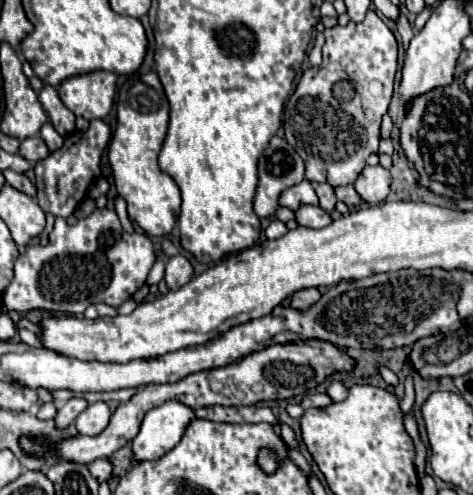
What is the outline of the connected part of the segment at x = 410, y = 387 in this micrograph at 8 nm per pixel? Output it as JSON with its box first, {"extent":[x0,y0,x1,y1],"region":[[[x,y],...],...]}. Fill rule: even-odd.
{"extent":[400,377,415,418],"region":[[[407,377],[404,382],[405,395],[401,400],[400,409],[404,414],[404,418],[412,411],[415,393],[414,393],[414,384],[411,377]]]}

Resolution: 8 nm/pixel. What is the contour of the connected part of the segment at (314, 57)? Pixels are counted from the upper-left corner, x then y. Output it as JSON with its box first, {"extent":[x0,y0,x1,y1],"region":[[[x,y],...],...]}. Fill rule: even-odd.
{"extent":[309,32,325,66],"region":[[[318,32],[313,45],[313,50],[309,52],[309,62],[311,66],[319,66],[322,63],[322,46],[325,42],[323,33]]]}

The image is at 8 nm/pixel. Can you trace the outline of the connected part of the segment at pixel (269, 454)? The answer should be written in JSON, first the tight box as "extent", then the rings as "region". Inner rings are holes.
{"extent":[257,448,279,474],"region":[[[261,448],[257,454],[257,466],[265,472],[265,474],[275,474],[279,468],[279,458],[277,452],[273,448]]]}

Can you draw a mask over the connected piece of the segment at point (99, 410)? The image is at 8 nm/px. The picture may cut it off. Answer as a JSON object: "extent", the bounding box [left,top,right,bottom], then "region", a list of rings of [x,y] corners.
{"extent":[75,402,111,436],"region":[[[95,402],[89,404],[75,420],[75,426],[79,430],[79,434],[83,436],[97,436],[105,430],[105,426],[109,424],[109,416],[111,410],[105,402]]]}

